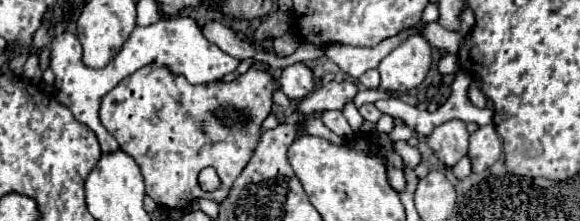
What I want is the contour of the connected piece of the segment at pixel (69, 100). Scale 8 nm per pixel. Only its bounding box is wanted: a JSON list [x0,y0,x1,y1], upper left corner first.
[51,16,239,152]

